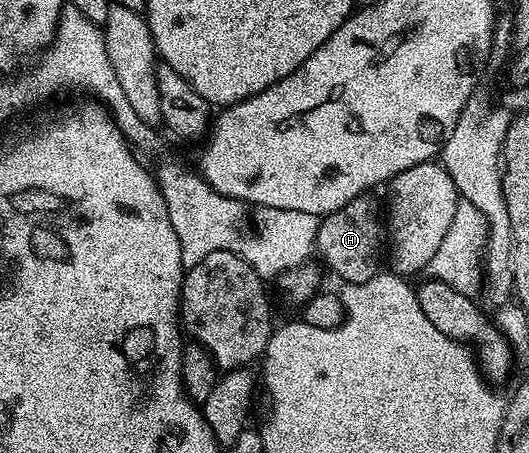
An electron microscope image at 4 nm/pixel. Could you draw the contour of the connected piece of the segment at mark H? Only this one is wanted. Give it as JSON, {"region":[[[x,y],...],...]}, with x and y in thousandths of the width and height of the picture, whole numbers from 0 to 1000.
{"region":[[[692,424],[671,433],[648,459],[612,475],[605,483],[597,534],[597,558],[605,565],[633,603],[645,611],[647,625],[692,623],[711,609],[724,587],[724,446],[711,437],[711,426]]]}

